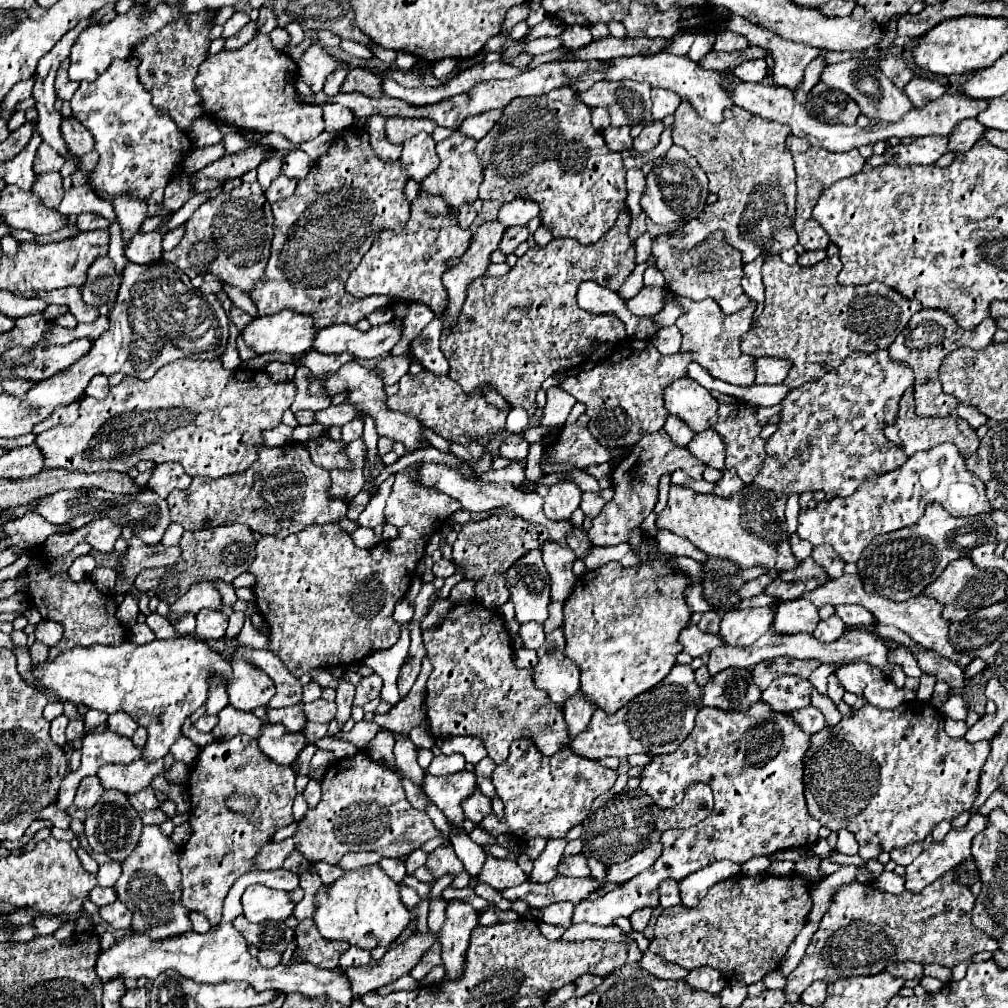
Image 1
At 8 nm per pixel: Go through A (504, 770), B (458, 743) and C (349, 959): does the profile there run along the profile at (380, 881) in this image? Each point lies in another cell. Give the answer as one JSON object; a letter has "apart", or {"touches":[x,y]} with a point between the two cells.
{"A":"apart","B":"apart","C":{"touches":[360,947]}}

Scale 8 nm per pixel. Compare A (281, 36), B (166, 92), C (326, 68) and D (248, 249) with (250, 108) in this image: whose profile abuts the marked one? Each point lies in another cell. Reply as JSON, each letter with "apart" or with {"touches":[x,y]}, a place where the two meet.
{"A":{"touches":[273,46]},"B":{"touches":[196,87]},"C":{"touches":[298,69]},"D":"apart"}

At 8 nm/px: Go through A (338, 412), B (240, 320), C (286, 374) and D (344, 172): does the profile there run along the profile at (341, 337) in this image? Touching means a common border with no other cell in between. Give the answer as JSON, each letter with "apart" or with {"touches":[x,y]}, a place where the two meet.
{"A":"apart","B":"apart","C":"apart","D":{"touches":[335,324]}}

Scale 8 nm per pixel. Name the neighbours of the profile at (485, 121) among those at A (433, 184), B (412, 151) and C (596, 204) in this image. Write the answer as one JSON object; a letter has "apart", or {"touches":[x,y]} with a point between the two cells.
{"A":{"touches":[467,135]},"B":"apart","C":{"touches":[493,126]}}

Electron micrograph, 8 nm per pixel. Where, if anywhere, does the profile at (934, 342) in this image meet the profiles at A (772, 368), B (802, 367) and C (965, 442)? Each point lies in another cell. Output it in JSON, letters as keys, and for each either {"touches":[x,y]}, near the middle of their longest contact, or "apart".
{"A":"apart","B":{"touches":[904,327]},"C":{"touches":[925,416]}}

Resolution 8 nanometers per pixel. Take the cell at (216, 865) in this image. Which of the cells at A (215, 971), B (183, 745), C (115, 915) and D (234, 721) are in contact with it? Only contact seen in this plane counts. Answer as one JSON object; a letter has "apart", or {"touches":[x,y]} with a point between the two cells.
{"A":{"touches":[228,894]},"B":{"touches":[196,757]},"C":"apart","D":{"touches":[238,735]}}

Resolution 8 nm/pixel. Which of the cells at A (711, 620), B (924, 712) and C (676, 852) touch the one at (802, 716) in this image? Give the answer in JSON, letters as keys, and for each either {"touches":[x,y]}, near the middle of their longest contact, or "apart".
{"A":"apart","B":{"touches":[821,730]},"C":{"touches":[799,725]}}

